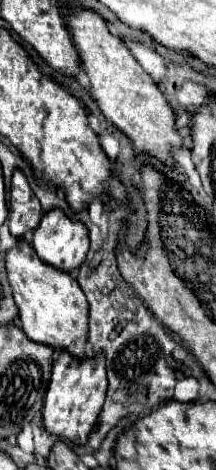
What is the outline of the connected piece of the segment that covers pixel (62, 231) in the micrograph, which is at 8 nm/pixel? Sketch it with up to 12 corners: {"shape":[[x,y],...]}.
{"shape":[[51,209],[31,245],[41,261],[71,273],[89,237],[81,221]]}

